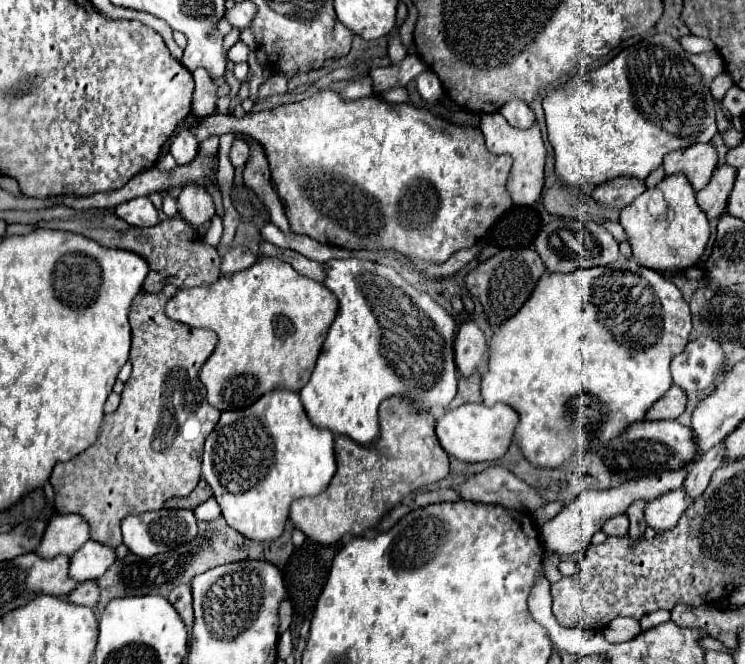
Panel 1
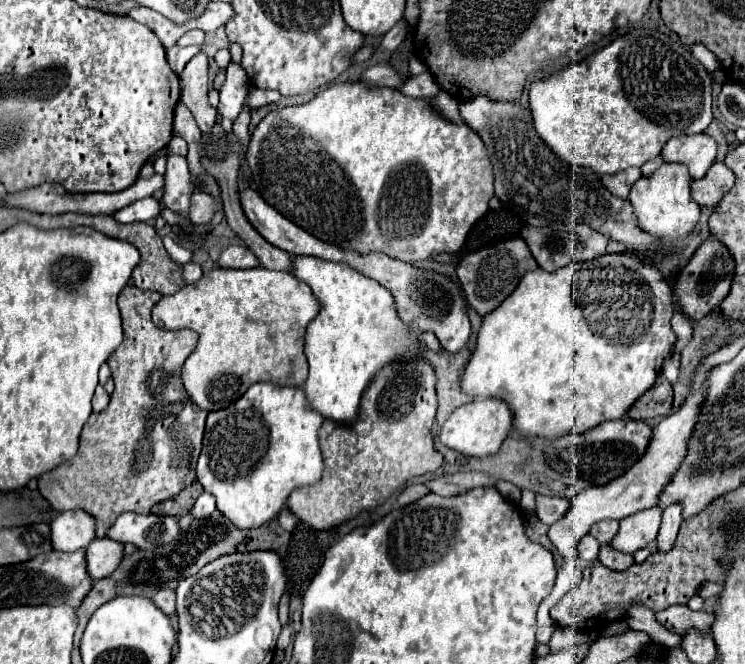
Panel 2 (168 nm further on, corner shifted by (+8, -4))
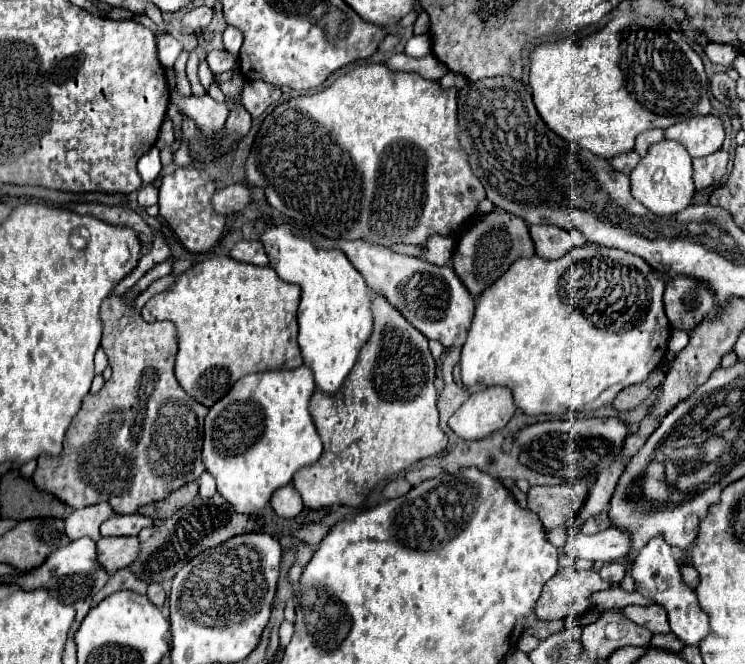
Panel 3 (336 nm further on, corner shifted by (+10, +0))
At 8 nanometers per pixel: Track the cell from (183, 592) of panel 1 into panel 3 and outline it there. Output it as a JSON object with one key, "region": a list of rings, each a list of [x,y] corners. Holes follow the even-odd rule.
{"region":[[[150,584],[148,586],[148,598],[150,598],[152,604],[162,606],[164,600],[166,600],[166,592],[164,592],[164,588],[160,584]]]}

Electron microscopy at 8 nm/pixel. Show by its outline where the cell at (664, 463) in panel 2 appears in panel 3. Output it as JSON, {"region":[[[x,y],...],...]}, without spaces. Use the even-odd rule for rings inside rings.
{"region":[[[566,526],[554,528],[554,530],[546,532],[546,538],[548,538],[548,542],[550,542],[550,544],[554,544],[554,546],[562,548],[562,546],[564,546],[564,540],[568,538],[568,528],[566,528]]]}

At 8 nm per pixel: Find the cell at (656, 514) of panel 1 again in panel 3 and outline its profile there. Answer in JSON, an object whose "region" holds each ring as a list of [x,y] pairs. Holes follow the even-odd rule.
{"region":[[[610,526],[608,530],[594,536],[570,534],[566,542],[566,562],[572,562],[574,558],[586,558],[592,562],[614,562],[624,558],[628,548],[632,548],[632,536],[616,526]]]}

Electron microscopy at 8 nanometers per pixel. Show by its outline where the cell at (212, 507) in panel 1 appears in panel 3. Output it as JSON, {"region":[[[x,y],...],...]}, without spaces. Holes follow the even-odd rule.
{"region":[[[208,472],[200,476],[198,484],[200,484],[200,498],[212,498],[216,494],[216,482]]]}

